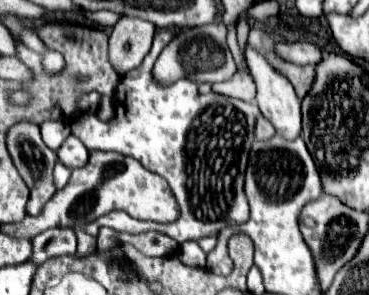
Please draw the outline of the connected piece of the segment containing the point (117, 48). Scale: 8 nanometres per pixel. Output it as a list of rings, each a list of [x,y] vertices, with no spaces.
[[[120,18],[108,40],[108,58],[112,68],[116,72],[128,72],[142,64],[152,46],[154,30],[156,26],[142,18]]]

